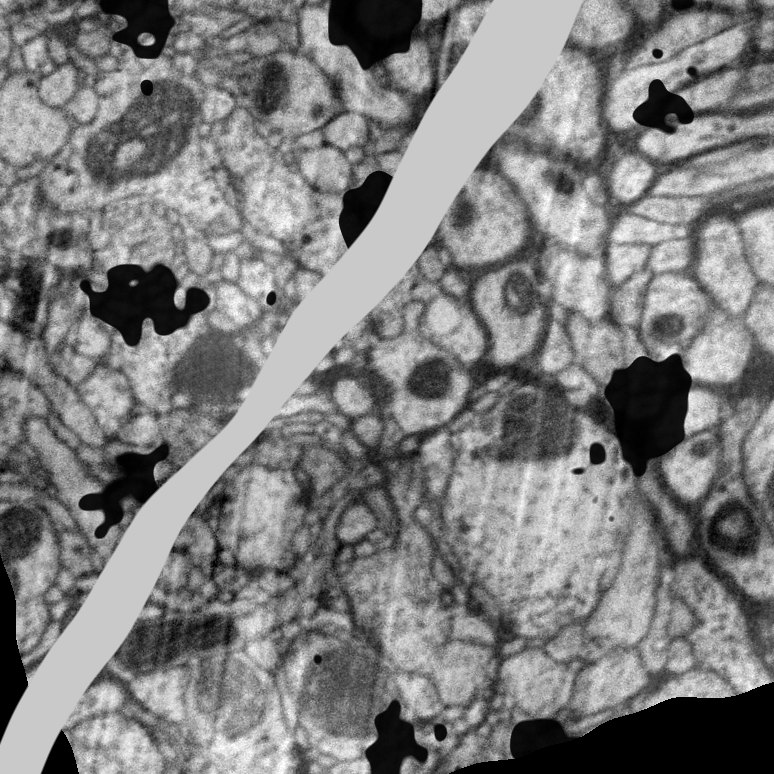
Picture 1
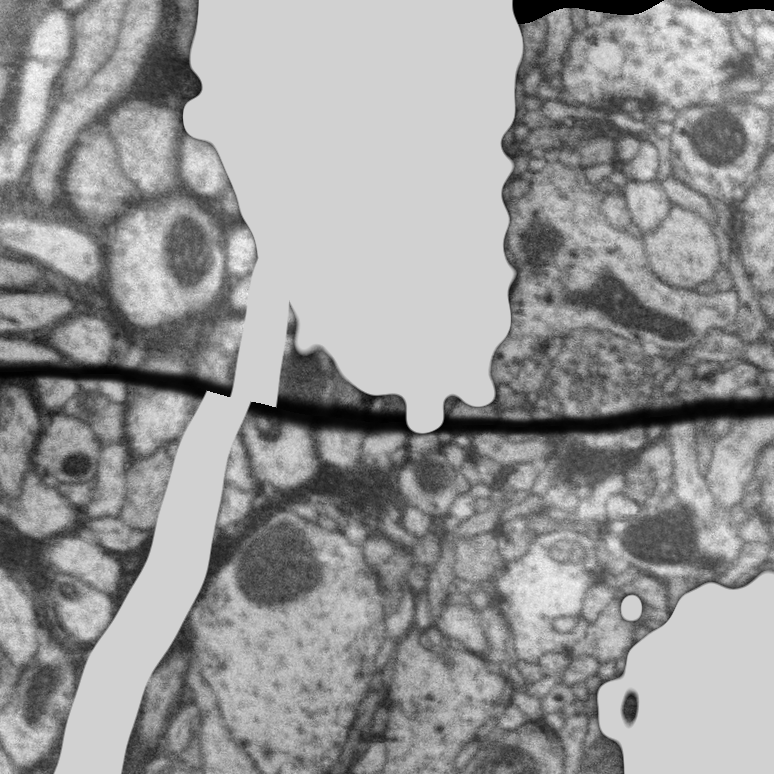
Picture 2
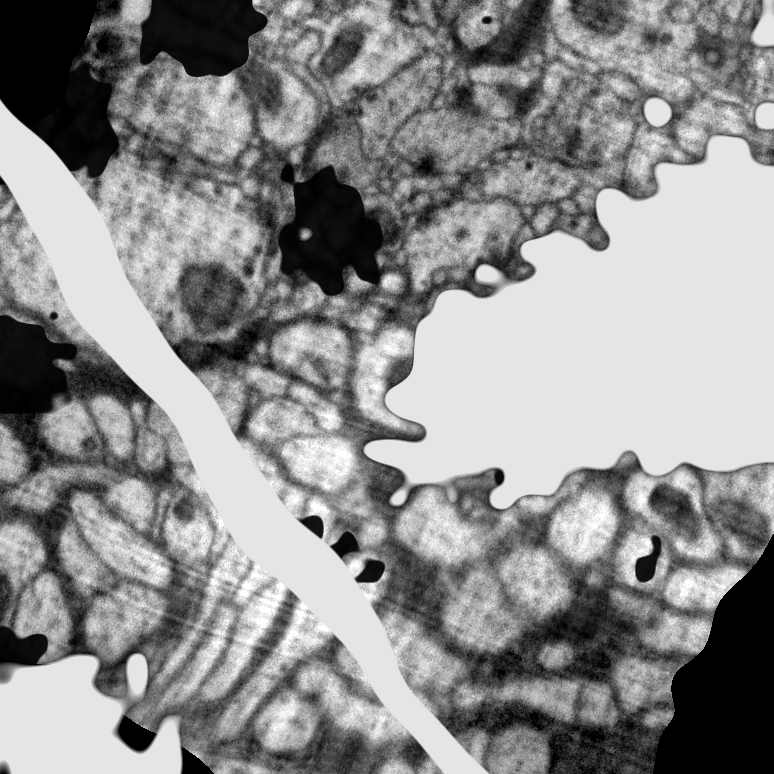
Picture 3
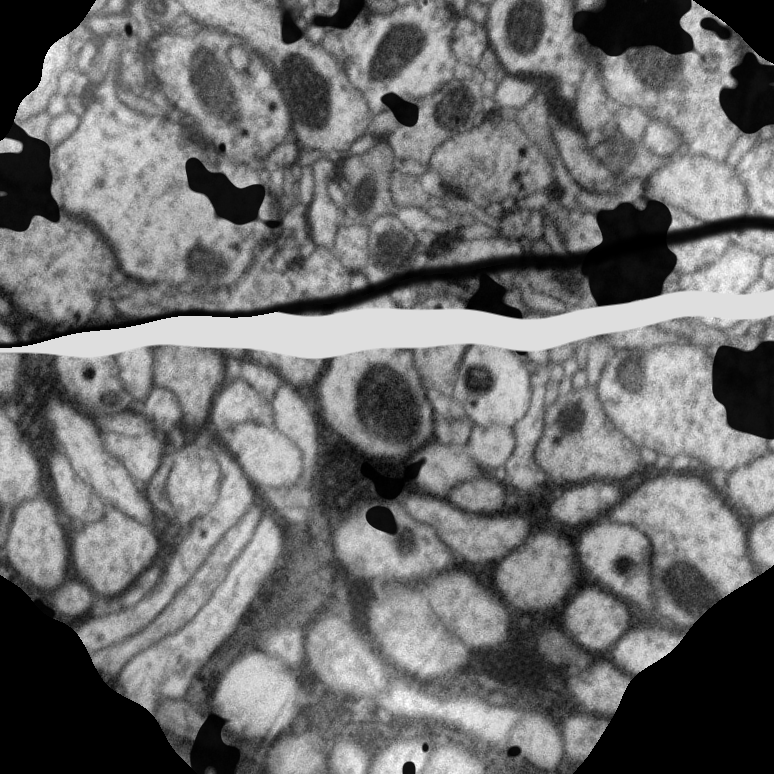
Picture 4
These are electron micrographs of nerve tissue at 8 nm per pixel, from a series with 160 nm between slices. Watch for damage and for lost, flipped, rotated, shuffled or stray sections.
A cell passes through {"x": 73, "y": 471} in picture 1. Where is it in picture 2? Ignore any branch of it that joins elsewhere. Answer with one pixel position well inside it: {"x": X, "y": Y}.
{"x": 735, "y": 459}

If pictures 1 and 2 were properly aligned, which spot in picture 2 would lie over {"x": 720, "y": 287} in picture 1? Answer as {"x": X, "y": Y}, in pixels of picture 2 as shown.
{"x": 19, "y": 437}

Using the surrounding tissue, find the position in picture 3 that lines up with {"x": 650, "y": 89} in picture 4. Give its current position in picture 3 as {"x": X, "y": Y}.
{"x": 620, "y": 45}

